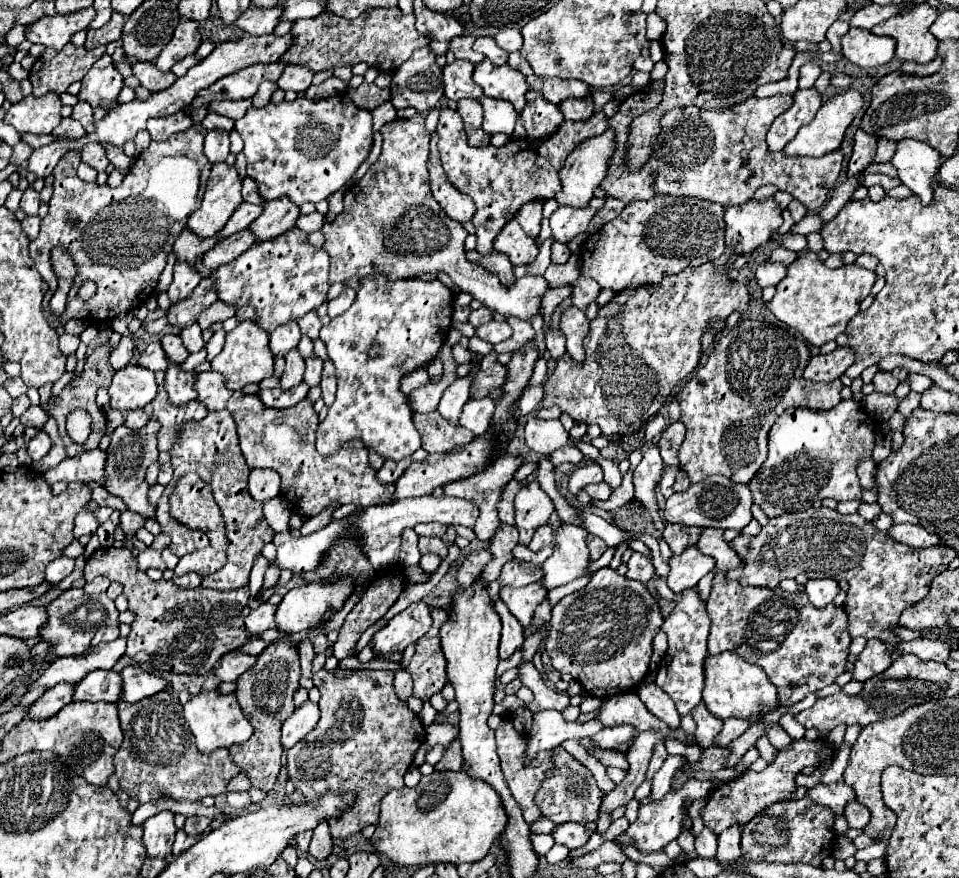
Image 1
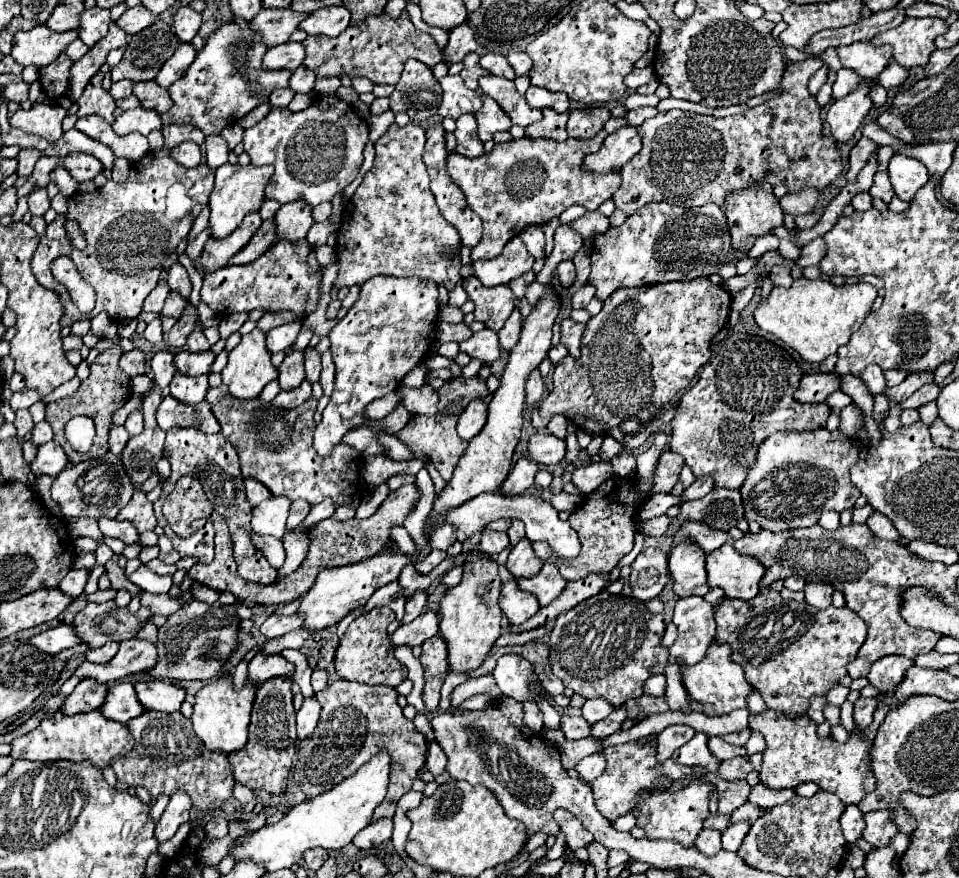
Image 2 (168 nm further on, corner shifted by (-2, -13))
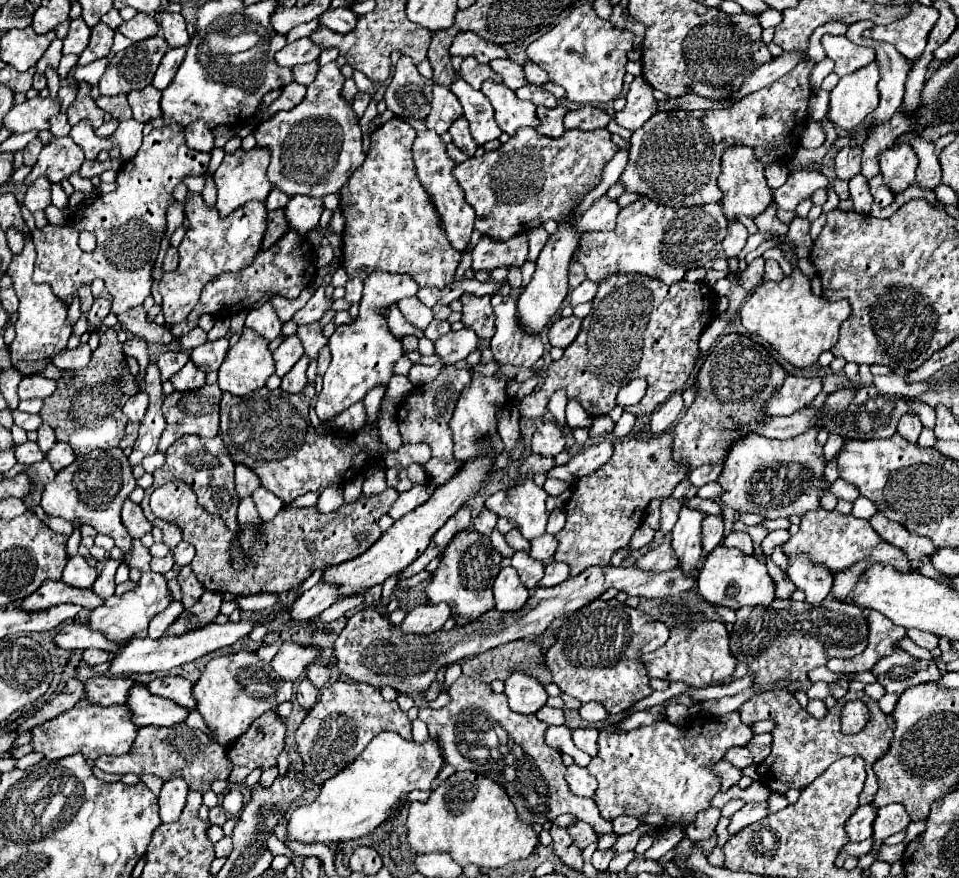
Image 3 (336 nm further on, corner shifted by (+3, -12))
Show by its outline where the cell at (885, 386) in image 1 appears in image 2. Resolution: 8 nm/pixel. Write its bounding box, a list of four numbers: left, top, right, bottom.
[886,372,932,404]

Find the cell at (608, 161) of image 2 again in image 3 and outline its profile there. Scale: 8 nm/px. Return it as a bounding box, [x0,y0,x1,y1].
[615,75,657,131]

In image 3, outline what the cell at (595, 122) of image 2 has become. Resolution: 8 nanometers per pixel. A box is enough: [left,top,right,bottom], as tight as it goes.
[565,107,611,131]

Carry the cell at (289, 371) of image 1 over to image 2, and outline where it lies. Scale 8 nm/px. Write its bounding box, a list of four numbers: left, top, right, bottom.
[278,350,304,390]

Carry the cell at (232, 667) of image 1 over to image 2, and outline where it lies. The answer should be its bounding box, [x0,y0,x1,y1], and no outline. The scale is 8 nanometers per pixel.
[248,654,294,682]

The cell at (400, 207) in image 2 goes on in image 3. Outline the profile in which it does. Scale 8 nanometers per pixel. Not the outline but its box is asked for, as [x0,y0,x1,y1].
[341,117,461,287]

